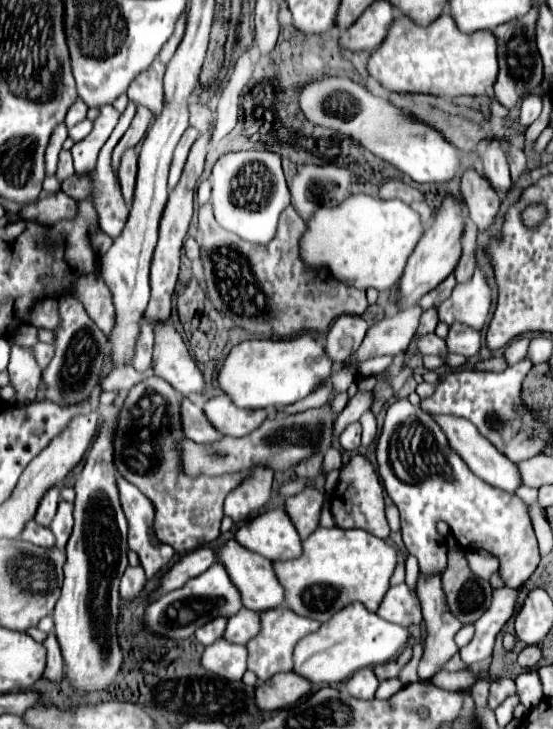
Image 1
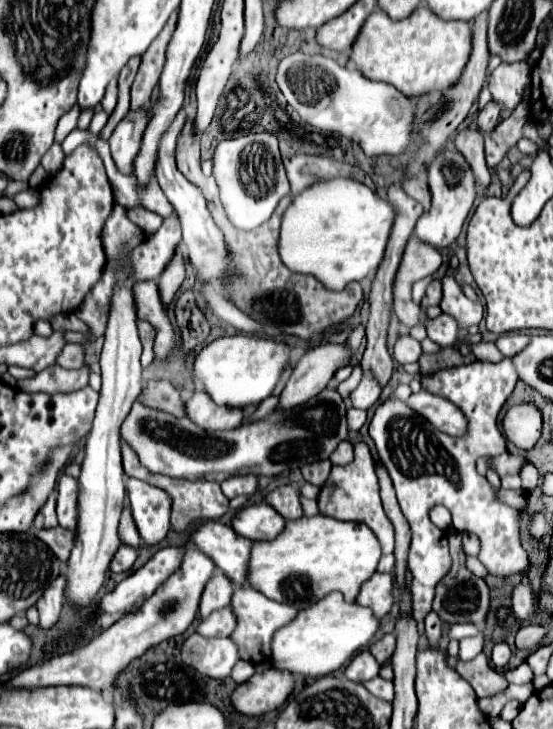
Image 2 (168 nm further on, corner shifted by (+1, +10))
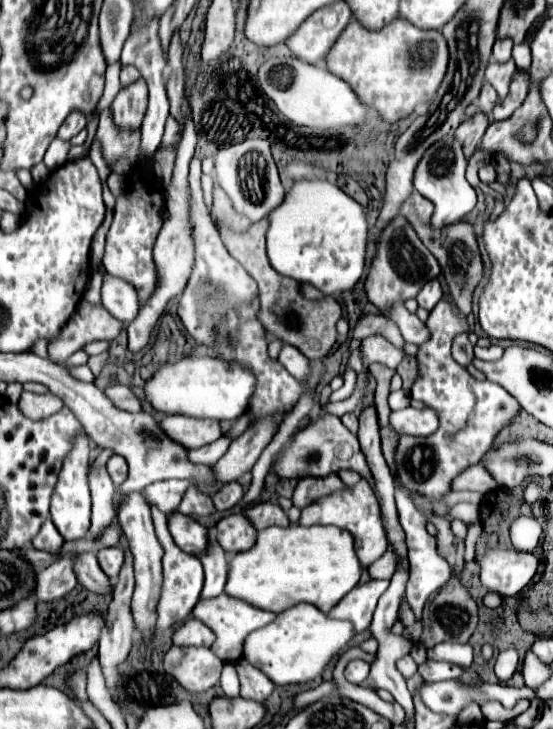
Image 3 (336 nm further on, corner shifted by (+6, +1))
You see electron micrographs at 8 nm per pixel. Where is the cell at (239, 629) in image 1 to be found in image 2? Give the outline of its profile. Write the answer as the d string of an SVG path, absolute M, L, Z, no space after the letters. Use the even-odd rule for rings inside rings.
M218 609L210 617L202 619L198 625L198 633L204 637L230 637L236 629L236 615L232 615L232 609Z

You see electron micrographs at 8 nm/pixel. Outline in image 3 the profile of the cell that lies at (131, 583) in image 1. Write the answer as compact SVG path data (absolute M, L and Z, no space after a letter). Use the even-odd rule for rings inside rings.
M113 546L113 548L107 548L107 550L99 550L99 554L97 554L97 560L99 560L99 564L101 564L101 570L111 578L111 580L115 580L117 578L117 574L119 574L119 570L121 570L121 566L123 566L123 550L117 546Z

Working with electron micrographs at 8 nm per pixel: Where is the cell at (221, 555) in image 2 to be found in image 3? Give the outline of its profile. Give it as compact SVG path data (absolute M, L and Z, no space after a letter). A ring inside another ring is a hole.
M177 512L173 516L167 516L167 526L181 550L201 556L207 548L207 528L201 526L195 518Z

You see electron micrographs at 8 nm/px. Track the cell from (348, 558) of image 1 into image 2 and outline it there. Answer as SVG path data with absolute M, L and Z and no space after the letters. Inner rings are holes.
M324 515L302 517L296 521L286 521L284 531L274 541L254 543L250 557L250 585L254 585L254 589L264 593L268 599L274 599L278 603L292 603L296 609L308 609L312 603L320 601L332 591L340 591L344 599L352 603L356 601L362 583L376 573L380 557L380 541L372 529L368 529L368 525L338 521Z

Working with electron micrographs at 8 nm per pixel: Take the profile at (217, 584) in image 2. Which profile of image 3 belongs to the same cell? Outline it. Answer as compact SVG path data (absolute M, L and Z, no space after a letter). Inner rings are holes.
M211 534L211 550L203 554L201 564L205 568L205 586L201 592L201 598L213 598L223 594L225 582L227 582L227 554L215 540L215 534Z

